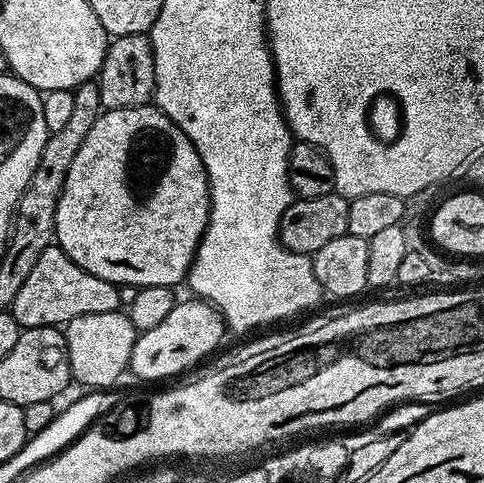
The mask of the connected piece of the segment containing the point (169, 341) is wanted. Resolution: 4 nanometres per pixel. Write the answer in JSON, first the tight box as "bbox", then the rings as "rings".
{"bbox":[128,298,227,380],"rings":[[[200,298],[182,299],[152,330],[140,333],[131,350],[128,371],[141,380],[165,380],[193,368],[227,336],[225,320],[213,305]]]}

